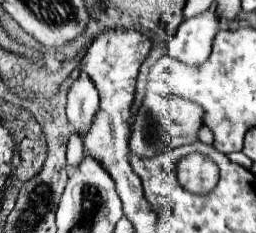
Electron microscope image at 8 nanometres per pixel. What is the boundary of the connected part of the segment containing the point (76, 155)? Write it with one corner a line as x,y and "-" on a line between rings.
70,133
70,141
68,141
68,169
76,167
82,161
82,155
84,155
82,141
84,141
82,135

